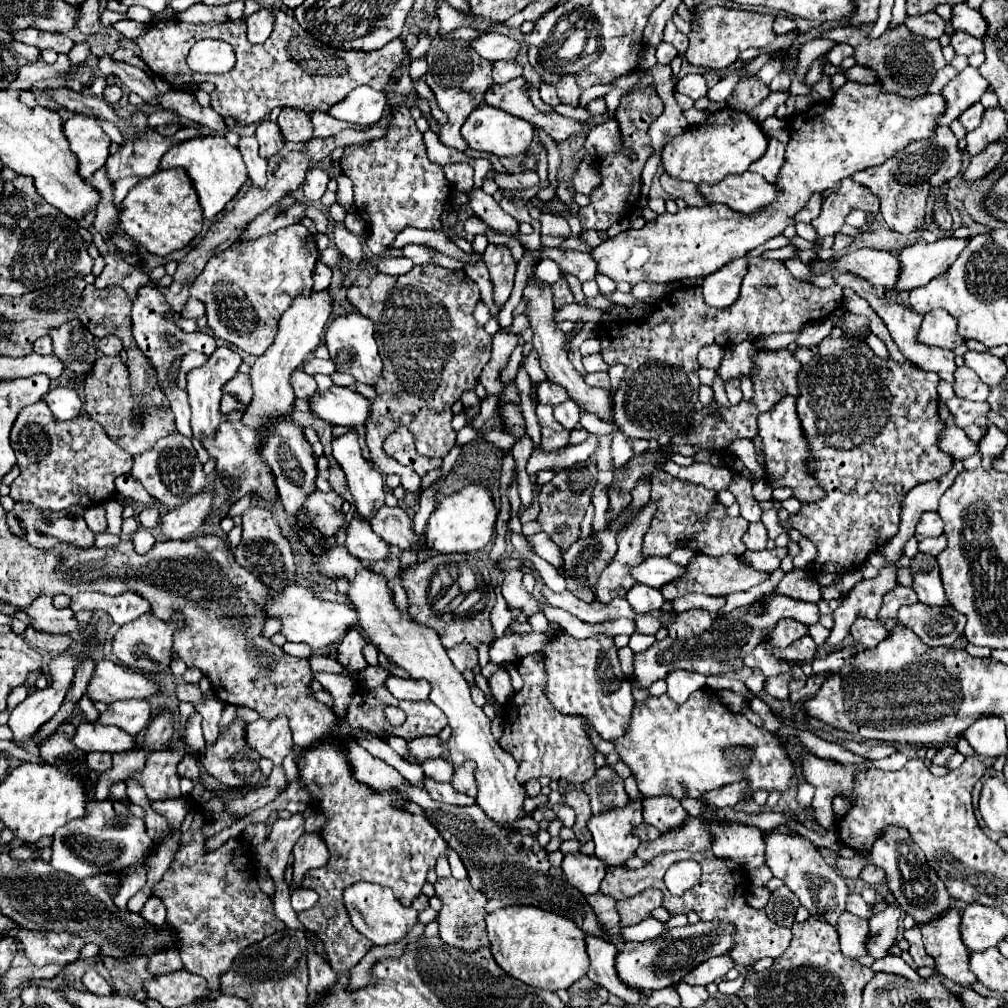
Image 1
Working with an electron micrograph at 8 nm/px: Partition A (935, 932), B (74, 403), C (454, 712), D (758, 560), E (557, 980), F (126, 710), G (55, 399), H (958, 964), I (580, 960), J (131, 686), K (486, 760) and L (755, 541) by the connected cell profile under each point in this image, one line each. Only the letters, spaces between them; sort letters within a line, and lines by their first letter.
A H
B G
C K
D
E I
F
J
L

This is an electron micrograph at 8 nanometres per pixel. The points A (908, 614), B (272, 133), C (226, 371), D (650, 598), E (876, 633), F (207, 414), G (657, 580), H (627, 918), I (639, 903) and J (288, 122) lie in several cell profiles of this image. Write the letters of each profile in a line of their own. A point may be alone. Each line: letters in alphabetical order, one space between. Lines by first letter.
A
B
C F
D
E
G
H I
J

